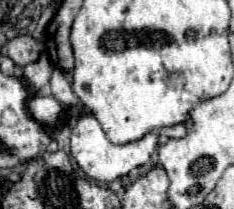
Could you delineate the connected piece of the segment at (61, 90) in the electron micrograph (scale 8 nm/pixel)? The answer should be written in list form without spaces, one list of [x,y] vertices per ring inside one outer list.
[[[56,69],[52,73],[52,79],[50,79],[50,89],[52,89],[52,95],[58,97],[64,105],[74,107],[74,105],[78,105],[78,97],[74,95],[74,91],[70,87],[70,79],[72,77],[66,71],[58,71]]]

